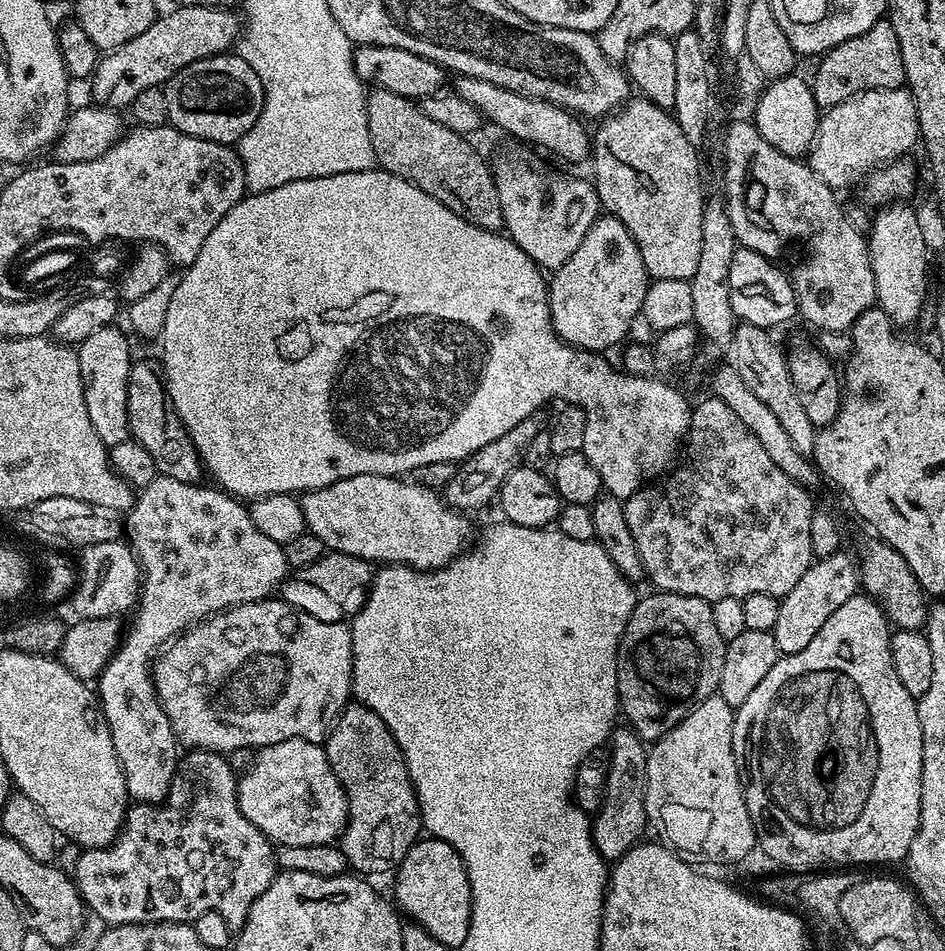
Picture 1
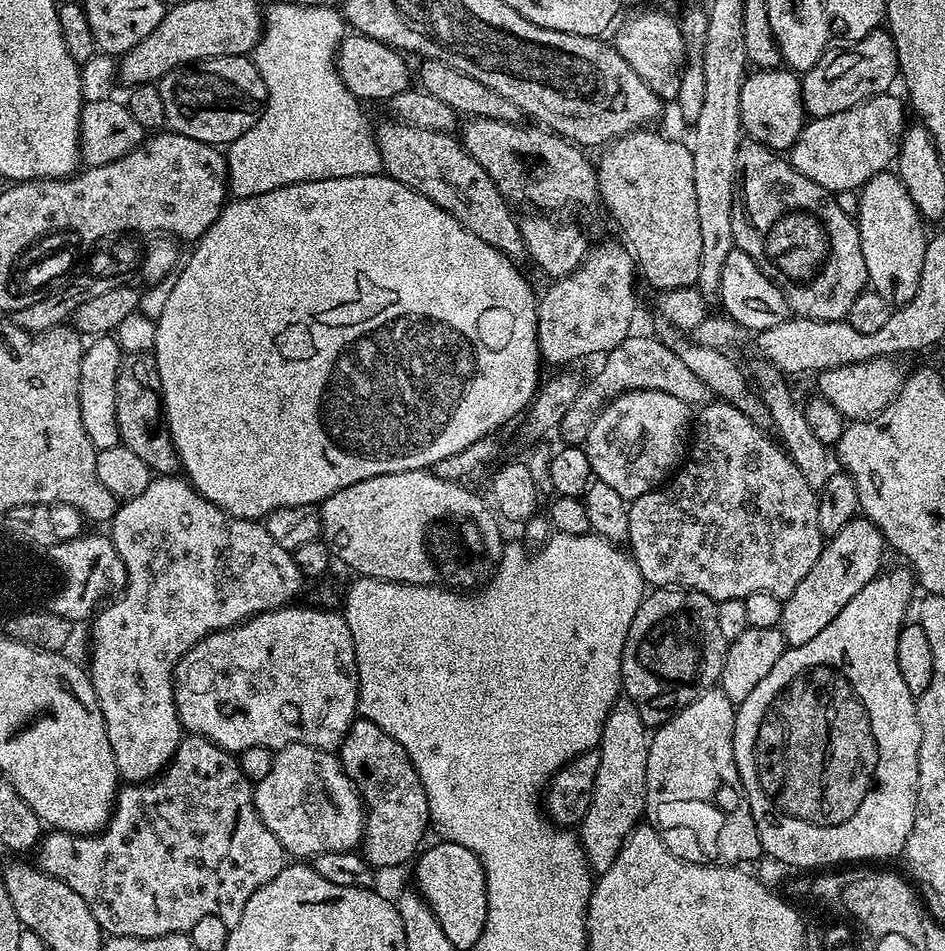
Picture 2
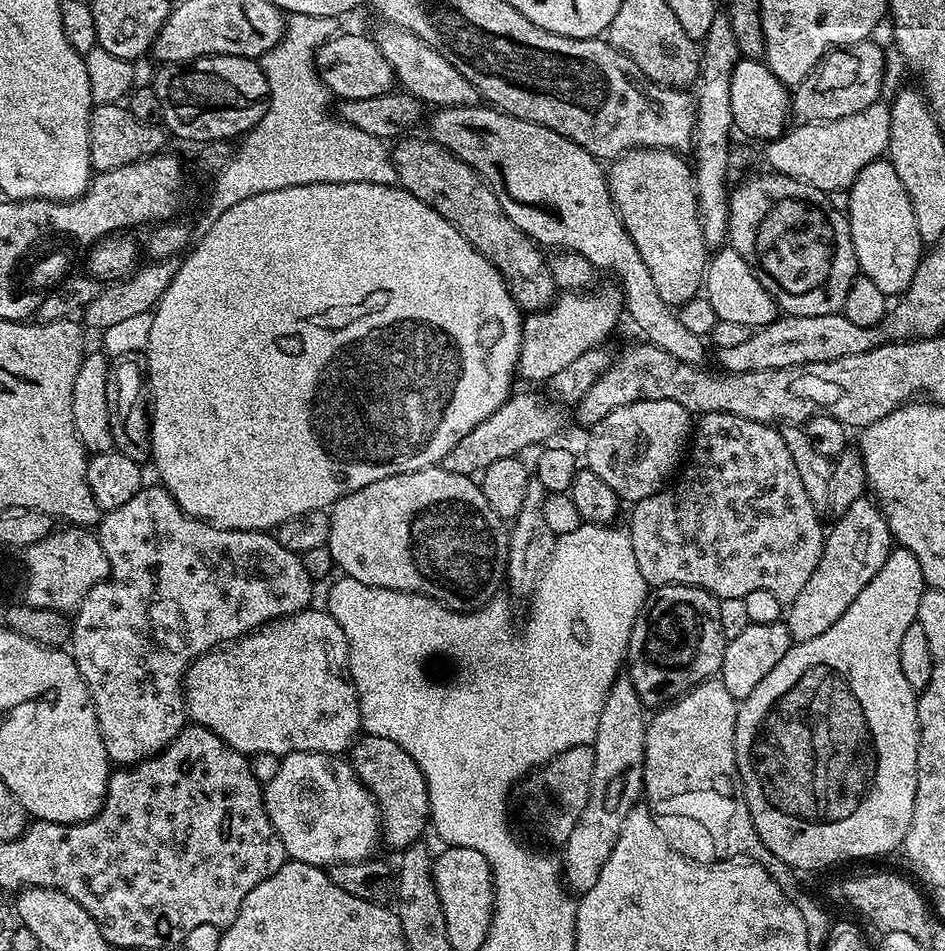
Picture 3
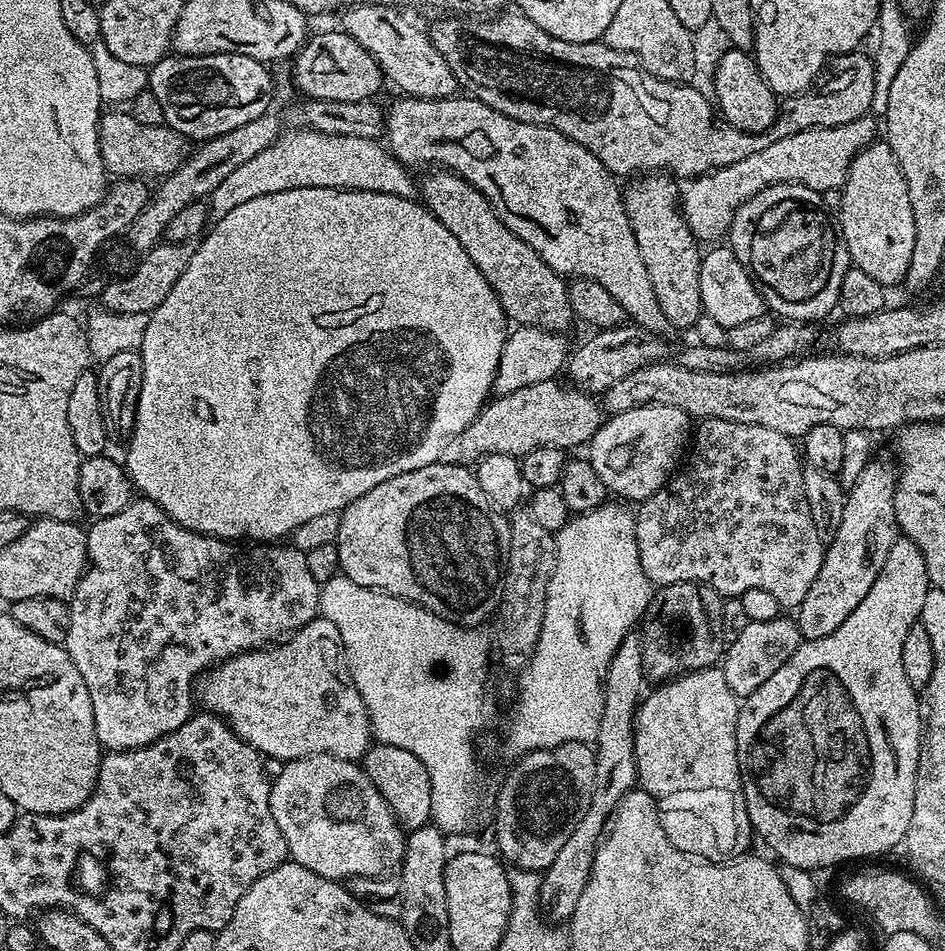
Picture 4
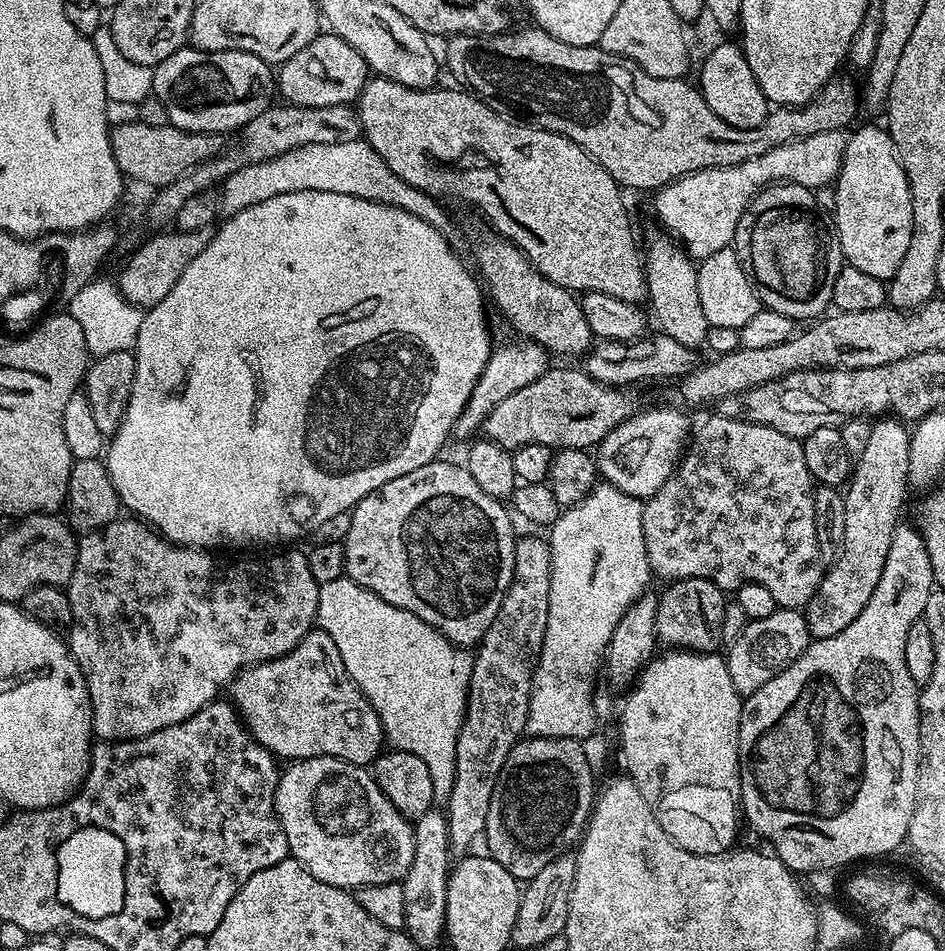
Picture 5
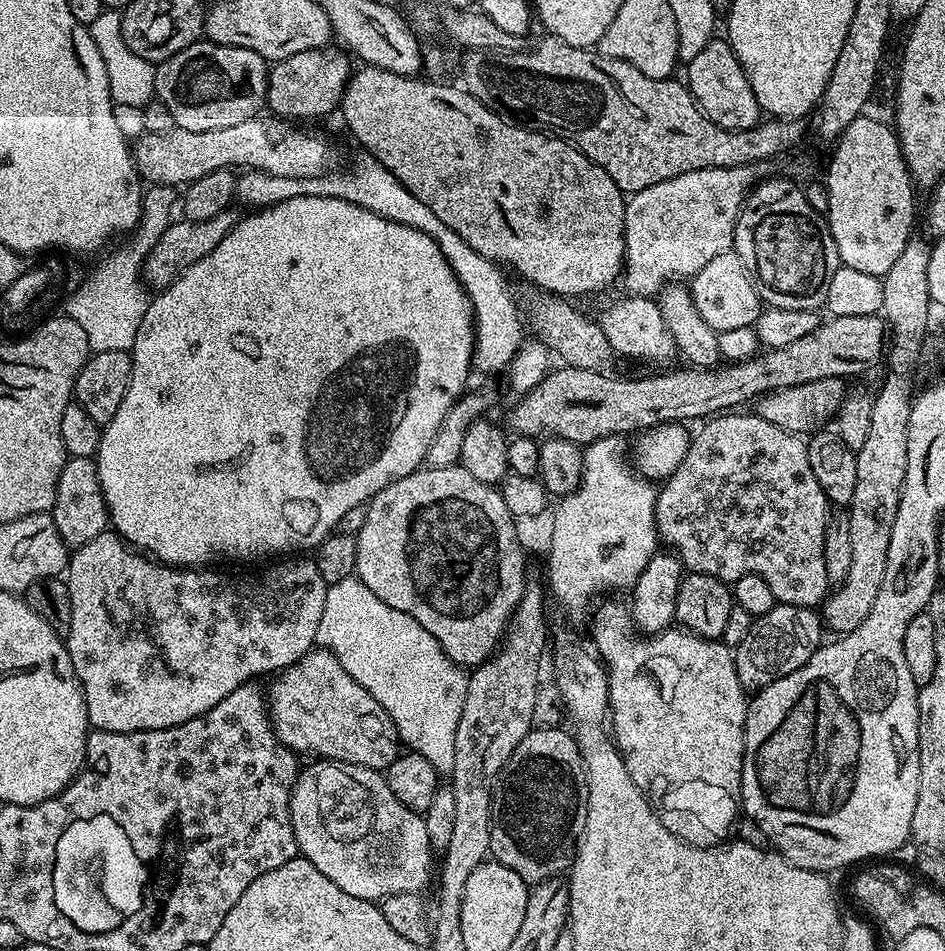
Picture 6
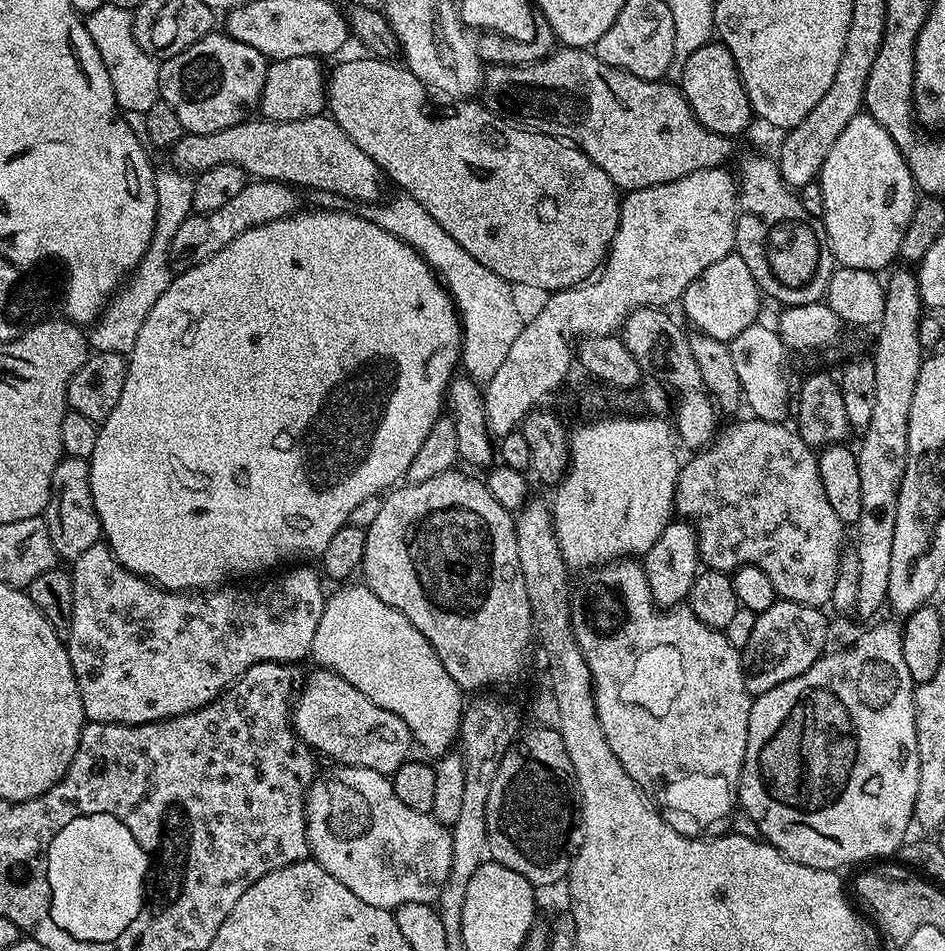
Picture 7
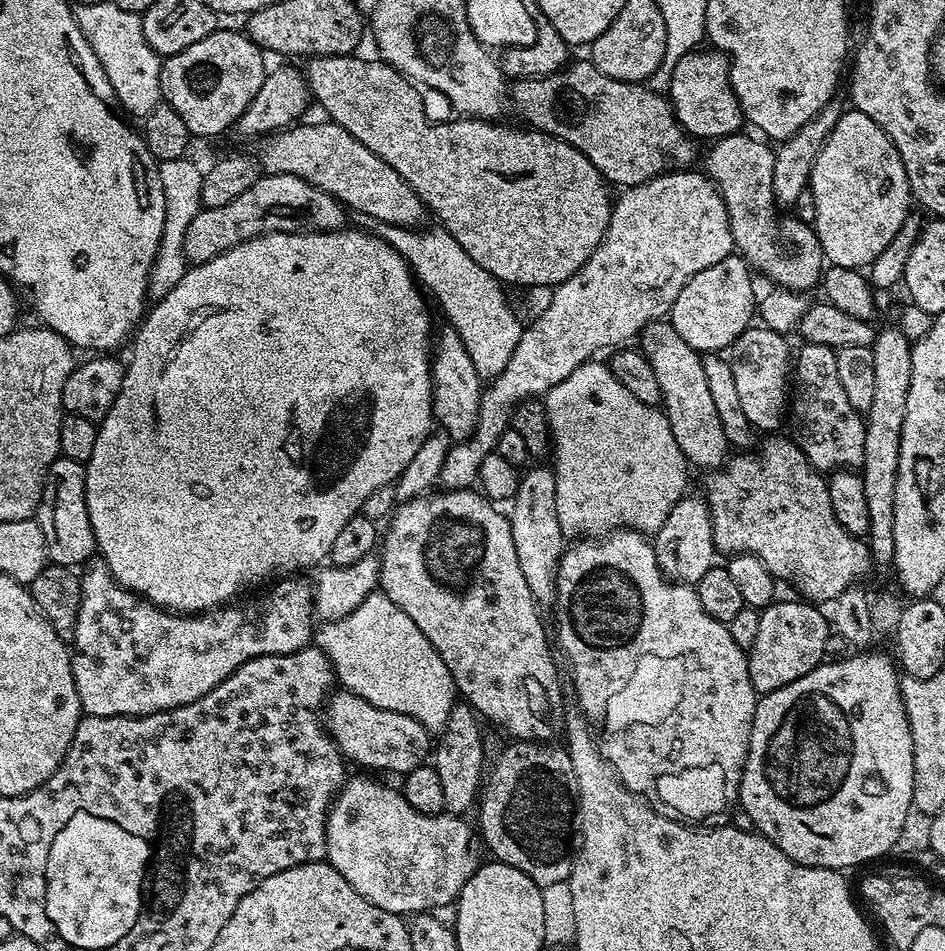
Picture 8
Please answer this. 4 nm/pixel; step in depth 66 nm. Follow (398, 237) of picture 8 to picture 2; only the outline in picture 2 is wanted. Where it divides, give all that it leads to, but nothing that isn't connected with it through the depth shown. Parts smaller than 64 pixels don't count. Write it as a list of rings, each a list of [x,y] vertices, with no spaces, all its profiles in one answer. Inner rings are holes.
[[[267,5],[264,32],[250,53],[262,82],[266,82],[268,100],[264,112],[233,144],[227,145],[228,186],[236,198],[250,198],[307,180],[379,176],[382,158],[378,154],[373,125],[364,117],[361,101],[344,84],[336,68],[336,49],[346,35],[346,21],[335,7],[326,5]]]

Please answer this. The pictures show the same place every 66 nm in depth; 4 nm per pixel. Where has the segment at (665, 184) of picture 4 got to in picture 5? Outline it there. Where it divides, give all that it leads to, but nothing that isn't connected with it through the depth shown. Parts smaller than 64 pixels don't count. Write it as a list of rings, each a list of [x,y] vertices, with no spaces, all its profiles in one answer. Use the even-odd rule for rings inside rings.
[[[659,235],[649,242],[648,252],[646,248],[643,257],[644,280],[648,284],[647,303],[652,304],[652,312],[663,335],[682,342],[682,346],[699,349],[708,339],[710,325],[698,295],[697,265],[671,235]]]

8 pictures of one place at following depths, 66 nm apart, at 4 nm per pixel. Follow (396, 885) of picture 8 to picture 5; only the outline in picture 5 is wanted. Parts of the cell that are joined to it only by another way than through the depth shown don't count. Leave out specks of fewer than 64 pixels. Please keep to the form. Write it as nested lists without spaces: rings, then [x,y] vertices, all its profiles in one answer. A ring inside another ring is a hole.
[[[315,756],[309,760],[297,760],[289,763],[280,773],[280,781],[276,787],[276,816],[280,819],[282,830],[286,834],[286,842],[291,859],[304,865],[306,870],[310,870],[310,874],[314,874],[314,878],[318,878],[318,882],[326,882],[335,888],[347,888],[349,890],[359,890],[366,886],[374,886],[375,884],[395,884],[403,881],[414,862],[414,852],[416,850],[416,829],[413,821],[399,812],[390,802],[390,798],[386,798],[386,794],[382,794],[382,790],[378,786],[378,782],[372,777],[371,771],[367,767],[351,764],[345,760],[339,760],[333,756]]]

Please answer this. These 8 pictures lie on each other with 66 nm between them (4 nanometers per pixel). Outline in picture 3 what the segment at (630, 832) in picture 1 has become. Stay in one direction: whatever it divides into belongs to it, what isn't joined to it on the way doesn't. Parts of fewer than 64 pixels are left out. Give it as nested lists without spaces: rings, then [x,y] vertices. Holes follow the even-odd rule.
[[[627,675],[617,676],[606,694],[602,714],[598,714],[598,734],[591,744],[594,750],[594,774],[590,778],[590,798],[582,818],[570,830],[570,838],[562,846],[562,875],[573,893],[583,894],[598,882],[626,814],[641,803],[644,796],[644,747],[646,746],[646,709]]]

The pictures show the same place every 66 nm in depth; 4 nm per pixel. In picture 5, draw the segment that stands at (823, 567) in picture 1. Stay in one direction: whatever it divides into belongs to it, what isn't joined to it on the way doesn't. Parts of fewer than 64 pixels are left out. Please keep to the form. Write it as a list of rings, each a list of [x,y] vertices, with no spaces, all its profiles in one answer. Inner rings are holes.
[[[880,418],[872,424],[872,433],[868,444],[855,457],[852,475],[844,492],[846,506],[846,542],[842,546],[842,554],[825,571],[820,580],[814,598],[810,598],[807,608],[803,609],[808,623],[808,635],[812,640],[834,638],[834,634],[842,634],[858,614],[862,614],[866,602],[870,602],[870,594],[874,594],[874,586],[878,586],[878,578],[882,578],[882,566],[886,566],[886,554],[890,554],[890,542],[894,538],[894,530],[901,523],[900,507],[910,493],[908,471],[910,470],[910,432],[899,419]]]

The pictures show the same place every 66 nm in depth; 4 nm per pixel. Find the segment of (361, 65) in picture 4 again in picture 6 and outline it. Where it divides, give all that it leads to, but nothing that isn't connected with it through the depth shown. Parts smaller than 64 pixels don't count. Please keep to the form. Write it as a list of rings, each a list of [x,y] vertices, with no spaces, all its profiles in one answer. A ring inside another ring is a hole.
[[[332,47],[302,50],[302,54],[290,54],[290,58],[277,60],[269,67],[266,108],[276,115],[273,117],[285,116],[288,122],[308,122],[304,120],[316,120],[319,116],[328,118],[339,109],[354,68],[348,65],[349,57],[339,47]]]

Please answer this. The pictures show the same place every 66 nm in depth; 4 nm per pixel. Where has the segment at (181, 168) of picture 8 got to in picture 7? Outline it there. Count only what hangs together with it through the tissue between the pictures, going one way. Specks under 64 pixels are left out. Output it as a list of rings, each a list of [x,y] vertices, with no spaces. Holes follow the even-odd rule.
[[[172,166],[159,167],[156,171],[155,194],[158,210],[155,212],[154,234],[147,252],[132,272],[125,284],[109,299],[109,304],[93,323],[89,331],[89,345],[98,352],[130,354],[134,342],[138,340],[138,331],[146,320],[153,304],[167,290],[174,279],[172,267],[172,242],[179,226],[190,216],[193,206],[193,186],[195,181],[189,173],[181,172]]]

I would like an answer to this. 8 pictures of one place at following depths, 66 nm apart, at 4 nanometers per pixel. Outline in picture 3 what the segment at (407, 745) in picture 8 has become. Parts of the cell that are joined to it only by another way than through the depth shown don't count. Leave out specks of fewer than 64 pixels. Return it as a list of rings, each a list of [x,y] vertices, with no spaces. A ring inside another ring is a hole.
[[[327,610],[312,611],[295,612],[293,616],[285,616],[282,620],[274,620],[270,624],[265,624],[263,628],[258,628],[255,632],[250,632],[247,636],[242,636],[239,640],[227,646],[221,646],[211,652],[205,652],[203,656],[199,656],[184,676],[184,707],[187,719],[191,723],[201,724],[214,734],[218,734],[218,738],[226,741],[231,748],[245,754],[265,752],[268,756],[283,758],[289,756],[292,752],[347,753],[361,731],[360,699],[356,697],[356,688],[352,685],[352,675],[348,669],[348,639],[342,630],[342,626],[338,626],[336,619]]]

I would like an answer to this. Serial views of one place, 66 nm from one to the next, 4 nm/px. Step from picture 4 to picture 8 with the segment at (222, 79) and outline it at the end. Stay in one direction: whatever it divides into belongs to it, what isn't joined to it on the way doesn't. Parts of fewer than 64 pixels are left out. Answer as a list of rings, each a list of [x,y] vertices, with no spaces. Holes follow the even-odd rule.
[[[223,28],[206,34],[202,42],[194,42],[194,46],[186,46],[186,50],[178,50],[178,54],[163,57],[160,66],[163,103],[178,110],[178,118],[186,122],[186,130],[193,137],[216,136],[227,128],[231,129],[246,110],[246,106],[250,106],[254,94],[262,90],[266,67],[264,68],[265,53],[260,45],[243,31],[231,32],[230,29]]]

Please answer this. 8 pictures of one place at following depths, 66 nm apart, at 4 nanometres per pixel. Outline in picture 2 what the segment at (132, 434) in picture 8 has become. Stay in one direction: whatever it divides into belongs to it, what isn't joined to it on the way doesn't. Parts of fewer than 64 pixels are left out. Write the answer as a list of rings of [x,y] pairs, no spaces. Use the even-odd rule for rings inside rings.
[[[381,174],[379,176],[355,176],[354,178],[326,178],[325,180],[307,180],[290,186],[282,186],[278,190],[270,190],[266,194],[258,194],[250,198],[236,198],[225,203],[224,208],[218,214],[218,218],[206,230],[206,234],[195,241],[192,257],[183,261],[182,267],[177,271],[177,282],[174,290],[163,307],[160,319],[156,323],[156,344],[154,355],[156,369],[160,383],[158,391],[162,401],[162,415],[167,427],[172,444],[176,447],[176,456],[180,460],[180,468],[189,484],[196,489],[196,493],[226,510],[232,516],[243,520],[263,521],[272,512],[280,508],[290,506],[306,506],[311,504],[319,506],[330,494],[342,490],[346,486],[354,486],[354,482],[362,482],[366,478],[378,478],[378,474],[394,474],[406,470],[431,469],[434,462],[442,462],[449,454],[458,454],[458,450],[466,450],[470,442],[491,437],[498,428],[508,423],[514,416],[519,417],[532,402],[537,388],[542,383],[540,376],[540,364],[542,357],[538,346],[538,334],[536,333],[536,306],[538,303],[537,293],[532,293],[528,280],[516,269],[517,261],[500,252],[494,246],[482,242],[470,230],[462,227],[458,221],[446,214],[430,198],[418,194],[410,186],[398,182],[393,176]]]

